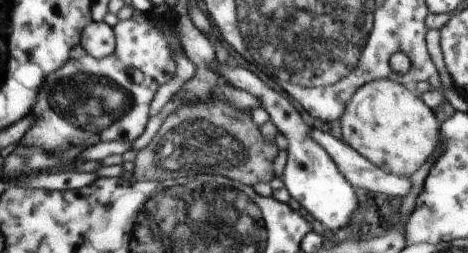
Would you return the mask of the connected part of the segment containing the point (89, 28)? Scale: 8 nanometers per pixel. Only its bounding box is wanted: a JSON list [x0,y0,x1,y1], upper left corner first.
[81,21,116,58]

